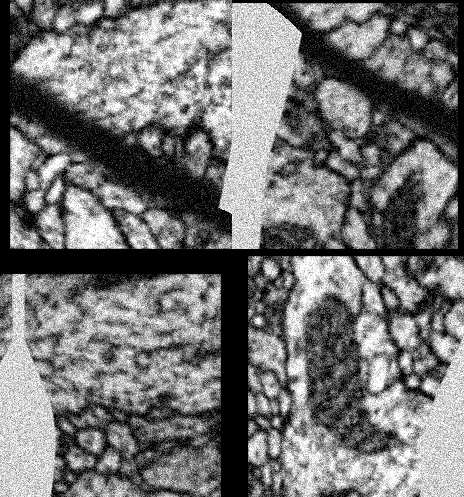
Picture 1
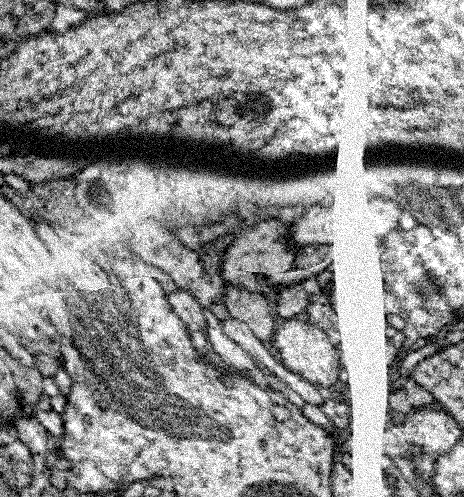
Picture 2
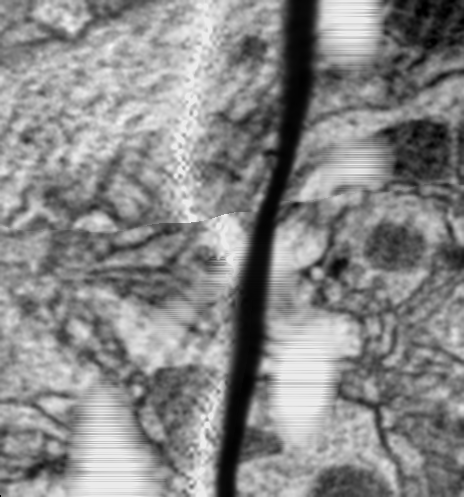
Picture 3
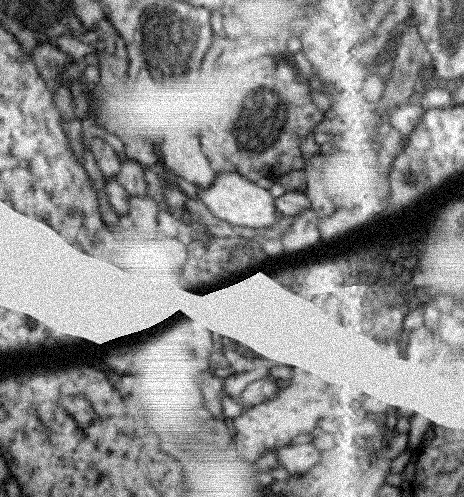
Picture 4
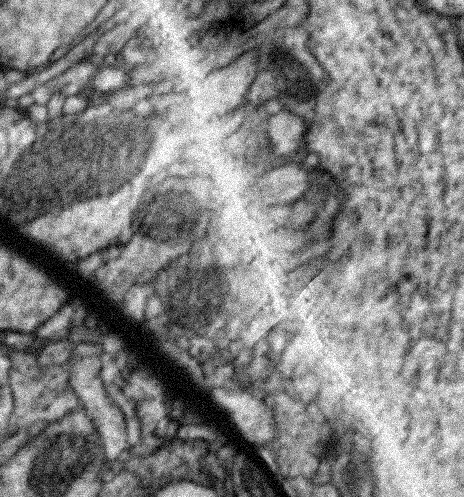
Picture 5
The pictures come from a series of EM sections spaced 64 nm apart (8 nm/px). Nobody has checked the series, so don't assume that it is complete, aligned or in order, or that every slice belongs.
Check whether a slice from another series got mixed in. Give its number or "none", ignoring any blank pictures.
none

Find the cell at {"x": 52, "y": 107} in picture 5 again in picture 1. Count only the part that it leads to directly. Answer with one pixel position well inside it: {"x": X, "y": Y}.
{"x": 272, "y": 390}

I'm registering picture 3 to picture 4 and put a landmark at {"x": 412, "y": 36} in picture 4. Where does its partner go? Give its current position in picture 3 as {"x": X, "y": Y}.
{"x": 442, "y": 389}

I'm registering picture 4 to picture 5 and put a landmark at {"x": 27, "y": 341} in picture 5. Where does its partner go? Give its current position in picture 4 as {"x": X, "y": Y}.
{"x": 428, "y": 99}

